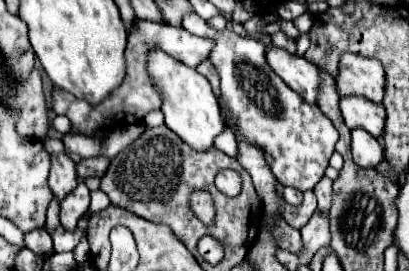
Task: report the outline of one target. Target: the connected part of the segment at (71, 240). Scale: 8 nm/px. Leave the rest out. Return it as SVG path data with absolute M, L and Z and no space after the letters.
M58 225L50 235L54 241L54 251L62 253L62 251L72 251L80 243L80 239L86 237L86 231L80 227L76 227L74 231L66 231L66 227Z

